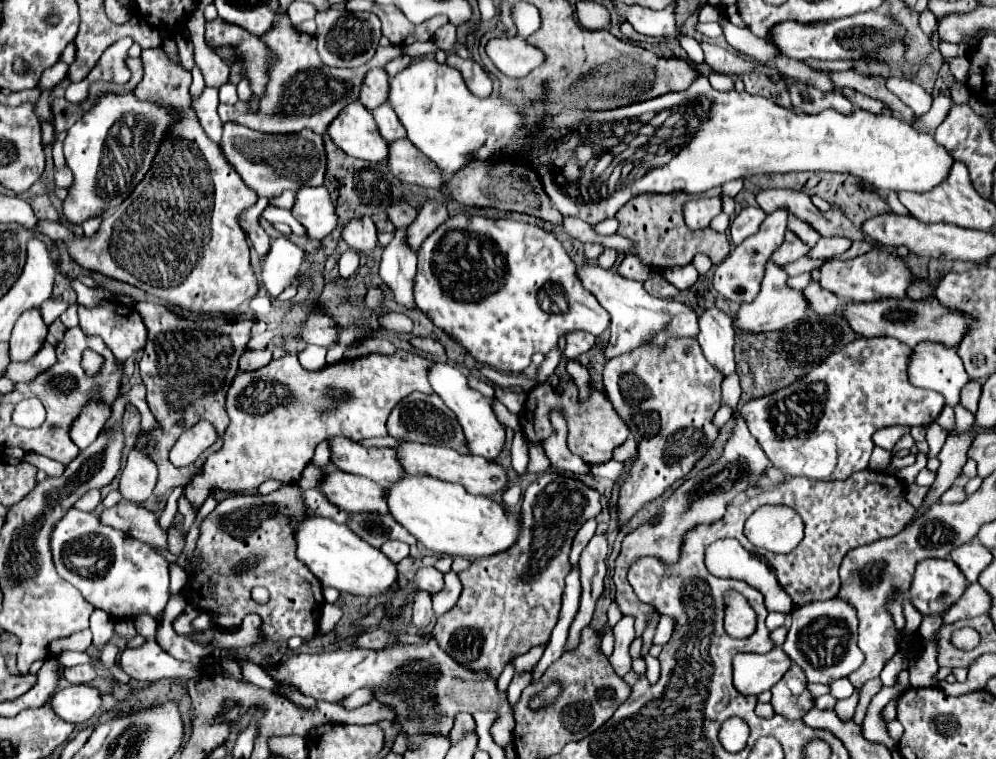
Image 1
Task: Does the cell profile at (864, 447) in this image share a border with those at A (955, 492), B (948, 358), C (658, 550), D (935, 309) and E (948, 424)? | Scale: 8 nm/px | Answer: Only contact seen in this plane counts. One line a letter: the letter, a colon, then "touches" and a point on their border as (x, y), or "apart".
A: apart
B: touches (919, 386)
C: touches (753, 436)
D: touches (887, 336)
E: touches (939, 414)

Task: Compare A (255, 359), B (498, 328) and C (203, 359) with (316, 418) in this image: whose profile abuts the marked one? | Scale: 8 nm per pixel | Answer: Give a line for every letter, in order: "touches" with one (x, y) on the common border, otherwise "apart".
A: touches (256, 369)
B: apart
C: touches (222, 435)

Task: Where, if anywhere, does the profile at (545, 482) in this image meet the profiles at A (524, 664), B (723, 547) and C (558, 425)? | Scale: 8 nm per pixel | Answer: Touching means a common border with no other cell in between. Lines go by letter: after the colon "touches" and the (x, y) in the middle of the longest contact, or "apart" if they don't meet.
A: touches (528, 650)
B: apart
C: touches (560, 472)

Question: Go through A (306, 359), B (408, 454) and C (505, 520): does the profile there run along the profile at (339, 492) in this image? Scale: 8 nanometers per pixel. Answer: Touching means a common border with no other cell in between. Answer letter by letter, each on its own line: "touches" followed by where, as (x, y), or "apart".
A: apart
B: apart
C: touches (384, 500)

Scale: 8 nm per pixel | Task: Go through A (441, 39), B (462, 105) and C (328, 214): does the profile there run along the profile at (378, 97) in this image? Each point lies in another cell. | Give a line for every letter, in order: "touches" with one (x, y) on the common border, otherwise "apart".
A: apart
B: touches (387, 90)
C: apart

